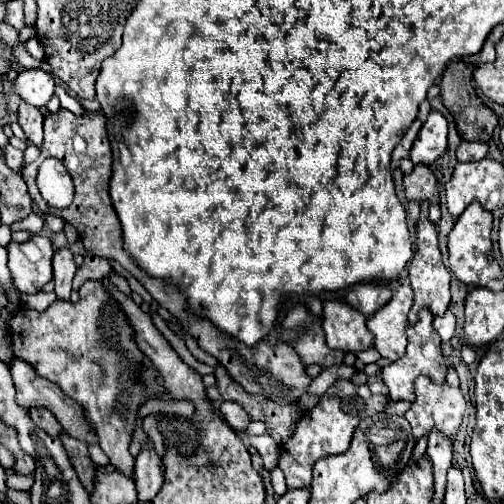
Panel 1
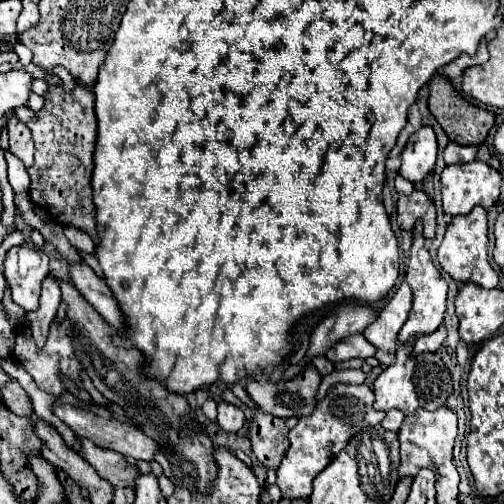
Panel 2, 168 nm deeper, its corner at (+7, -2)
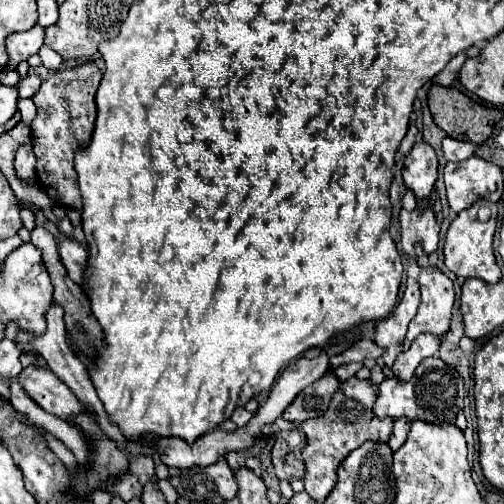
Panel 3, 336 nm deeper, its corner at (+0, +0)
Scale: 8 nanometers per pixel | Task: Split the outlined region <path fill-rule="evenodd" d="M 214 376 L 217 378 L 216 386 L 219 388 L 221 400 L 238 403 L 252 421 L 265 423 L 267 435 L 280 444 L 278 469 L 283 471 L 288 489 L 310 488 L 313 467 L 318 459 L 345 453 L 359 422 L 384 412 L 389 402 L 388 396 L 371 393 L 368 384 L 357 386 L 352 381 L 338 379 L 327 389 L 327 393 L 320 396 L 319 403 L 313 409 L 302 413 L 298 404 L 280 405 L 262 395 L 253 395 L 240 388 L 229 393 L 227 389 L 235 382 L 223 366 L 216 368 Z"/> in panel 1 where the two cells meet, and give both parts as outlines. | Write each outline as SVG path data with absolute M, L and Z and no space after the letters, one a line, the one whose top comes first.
M223 366L216 368L214 376L217 378L216 386L219 388L221 400L238 403L252 421L265 423L267 435L276 443L284 445L289 442L303 414L298 404L280 405L271 399L263 398L262 395L253 395L240 388L229 393L227 389L235 382Z
M338 379L320 396L320 400L313 409L305 412L295 426L293 436L288 443L281 446L281 453L278 461L278 469L281 469L286 479L288 489L310 488L313 479L313 467L318 459L328 458L332 455L340 455L349 449L354 431L364 418L370 418L375 414L382 413L387 408L388 396L371 393L368 384L357 386L352 381Z

